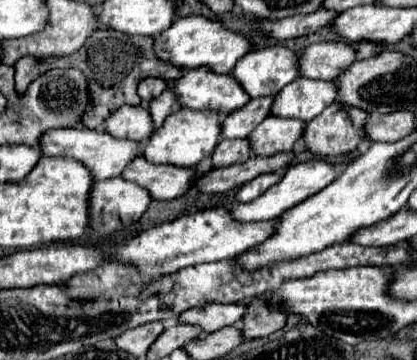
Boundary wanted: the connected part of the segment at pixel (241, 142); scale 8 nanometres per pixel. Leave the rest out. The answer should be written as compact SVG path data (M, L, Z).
M222 139L222 143L216 147L212 155L214 167L228 167L236 163L248 161L252 155L252 147L248 139Z

